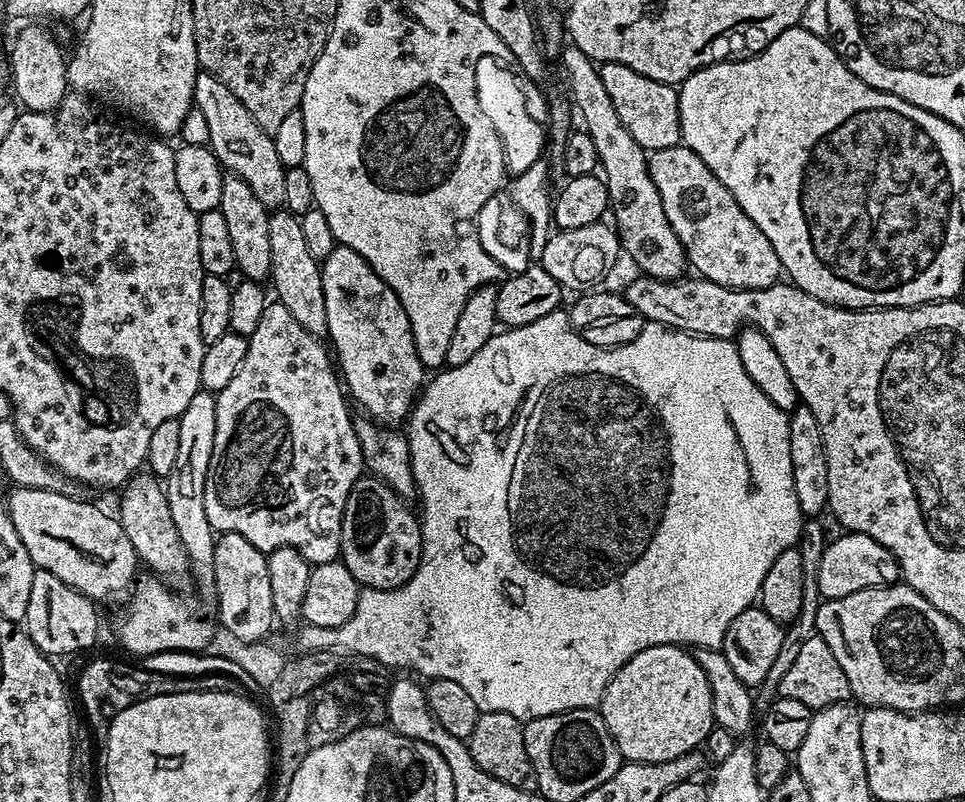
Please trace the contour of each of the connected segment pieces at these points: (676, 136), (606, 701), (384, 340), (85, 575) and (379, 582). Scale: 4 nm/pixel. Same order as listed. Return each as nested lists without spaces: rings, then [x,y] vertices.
[[[604,62],[598,69],[622,125],[630,132],[638,146],[653,153],[663,148],[675,148],[681,143],[680,98],[673,85],[654,82],[654,78],[646,78],[638,74],[638,70],[630,70],[630,66],[621,64]]]
[[[659,644],[634,654],[608,681],[598,711],[625,761],[666,762],[697,751],[712,733],[712,687],[691,651]]]
[[[343,246],[333,248],[332,253],[322,261],[320,282],[326,312],[326,336],[327,339],[332,339],[334,360],[346,385],[347,395],[360,403],[360,408],[364,411],[361,413],[367,414],[381,425],[396,426],[400,419],[403,421],[413,411],[414,401],[426,380],[425,366],[418,358],[412,341],[410,322],[398,298],[386,287],[382,277],[357,252]]]
[[[13,487],[11,491],[6,501],[8,517],[39,571],[54,574],[93,602],[124,587],[125,591],[133,583],[138,569],[136,551],[115,515],[107,516],[88,500],[66,498],[50,490]]]
[[[361,475],[354,482],[350,494],[344,503],[344,513],[340,519],[340,555],[339,559],[350,570],[356,583],[364,588],[401,588],[416,573],[420,561],[420,521],[417,513],[407,508],[405,497],[399,496],[391,484],[371,475]]]

